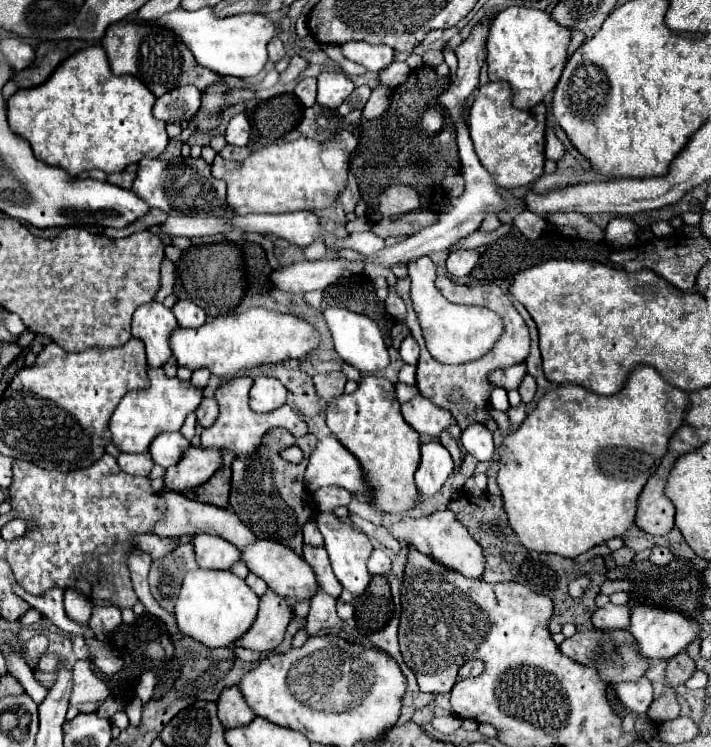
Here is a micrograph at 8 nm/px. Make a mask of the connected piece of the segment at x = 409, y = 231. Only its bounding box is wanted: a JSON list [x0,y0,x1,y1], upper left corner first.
[372,210,438,238]

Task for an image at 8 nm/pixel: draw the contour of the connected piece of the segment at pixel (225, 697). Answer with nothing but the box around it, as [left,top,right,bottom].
[218,686,254,728]

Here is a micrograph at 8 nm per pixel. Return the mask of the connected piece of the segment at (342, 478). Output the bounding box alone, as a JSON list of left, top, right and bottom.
[304,436,370,500]

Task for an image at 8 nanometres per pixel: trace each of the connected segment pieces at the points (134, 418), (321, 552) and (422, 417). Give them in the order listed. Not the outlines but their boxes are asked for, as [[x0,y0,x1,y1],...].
[[110,368,202,452],[302,544,342,598],[402,394,456,438]]

